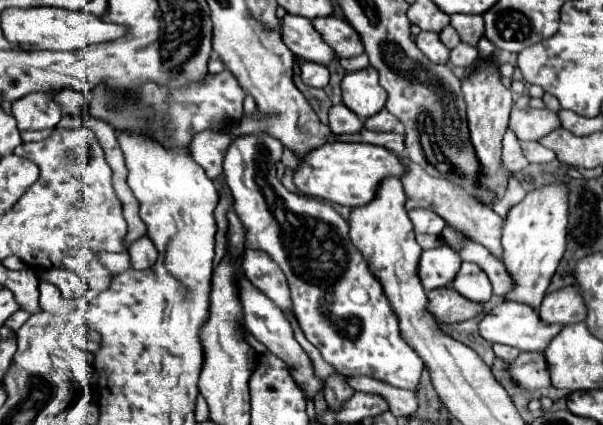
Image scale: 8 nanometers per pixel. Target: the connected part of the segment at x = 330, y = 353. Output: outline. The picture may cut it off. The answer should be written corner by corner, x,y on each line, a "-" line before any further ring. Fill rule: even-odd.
268,134
238,136
224,158
224,178
234,196
234,212
244,222
246,240
244,246
250,250
266,252
286,274
294,314
306,338
320,350
322,358
330,362
342,376
370,376
396,388
416,392
424,364
416,352
402,340
398,320
390,310
380,282
372,276
360,250
350,242
348,222
328,204
316,198
294,194
282,186
276,176
274,164
280,160
284,146
-
366,292
368,300
356,300
352,294

